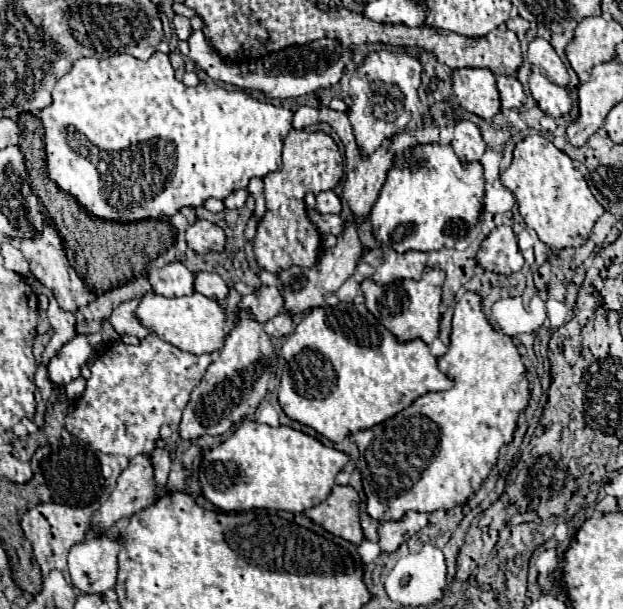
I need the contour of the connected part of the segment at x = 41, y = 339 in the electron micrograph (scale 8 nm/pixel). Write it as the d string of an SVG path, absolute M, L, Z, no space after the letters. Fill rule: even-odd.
M53 328L51 330L47 330L45 334L39 334L37 338L35 338L35 342L33 342L33 354L35 354L35 360L37 360L37 364L41 362L41 354L43 354L43 350L45 350L45 344L51 340L51 336L53 336Z

